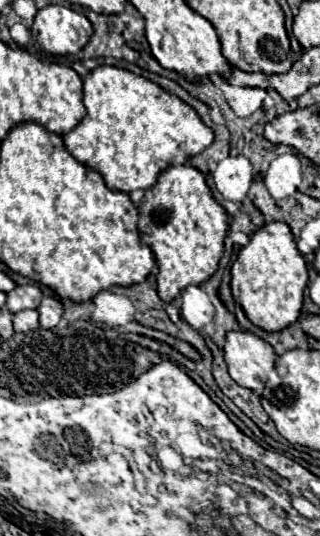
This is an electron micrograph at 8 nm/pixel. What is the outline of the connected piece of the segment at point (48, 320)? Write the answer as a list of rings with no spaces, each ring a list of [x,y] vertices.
[[[44,297],[40,307],[38,307],[38,315],[40,315],[40,327],[44,329],[52,329],[58,325],[58,321],[64,315],[64,307],[58,299],[54,297]]]

